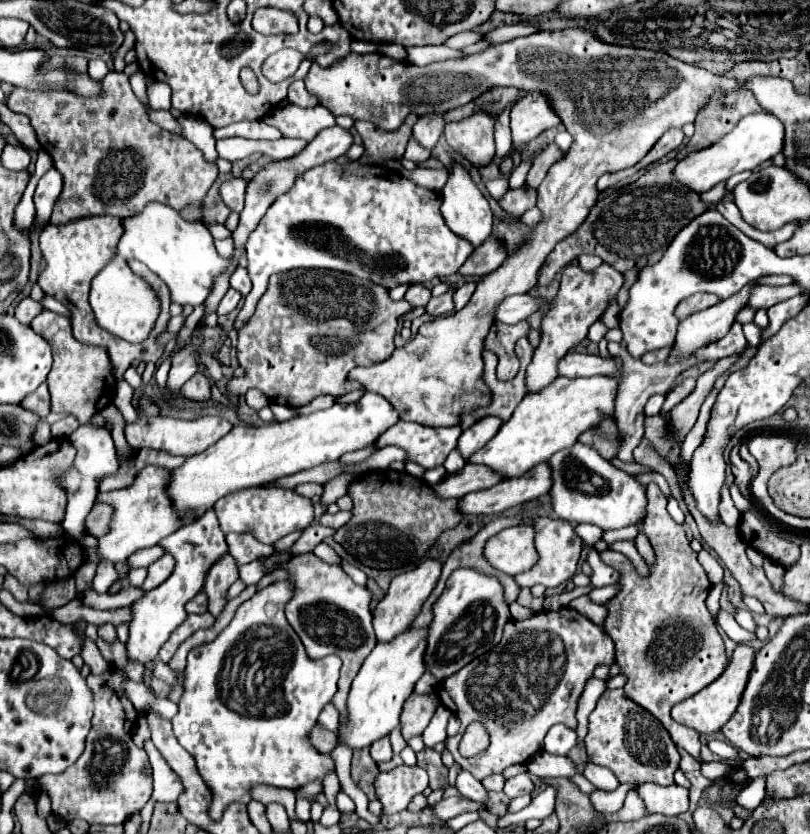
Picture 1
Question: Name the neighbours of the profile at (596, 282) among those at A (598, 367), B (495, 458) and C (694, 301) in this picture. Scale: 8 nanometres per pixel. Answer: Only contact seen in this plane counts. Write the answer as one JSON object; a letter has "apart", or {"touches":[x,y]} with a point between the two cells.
{"A":{"touches":[557,362]},"B":{"touches":[543,387]},"C":"apart"}

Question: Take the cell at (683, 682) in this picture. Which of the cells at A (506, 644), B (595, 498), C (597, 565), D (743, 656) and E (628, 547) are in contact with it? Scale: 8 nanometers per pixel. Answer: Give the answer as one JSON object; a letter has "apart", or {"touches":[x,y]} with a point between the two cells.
{"A":{"touches":[611,641]},"B":{"touches":[646,502]},"C":{"touches":[609,566]},"D":{"touches":[692,695]},"E":{"touches":[631,561]}}

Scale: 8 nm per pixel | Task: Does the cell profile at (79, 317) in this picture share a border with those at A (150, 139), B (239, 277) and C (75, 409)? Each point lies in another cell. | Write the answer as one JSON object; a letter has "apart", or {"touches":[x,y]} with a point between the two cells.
{"A":{"touches":[86,217]},"B":"apart","C":{"touches":[94,346]}}

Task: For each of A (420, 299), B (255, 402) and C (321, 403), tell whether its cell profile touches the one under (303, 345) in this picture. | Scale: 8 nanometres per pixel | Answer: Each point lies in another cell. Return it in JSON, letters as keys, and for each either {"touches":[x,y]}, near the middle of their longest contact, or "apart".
{"A":{"touches":[408,303]},"B":{"touches":[259,391]},"C":{"touches":[316,397]}}

